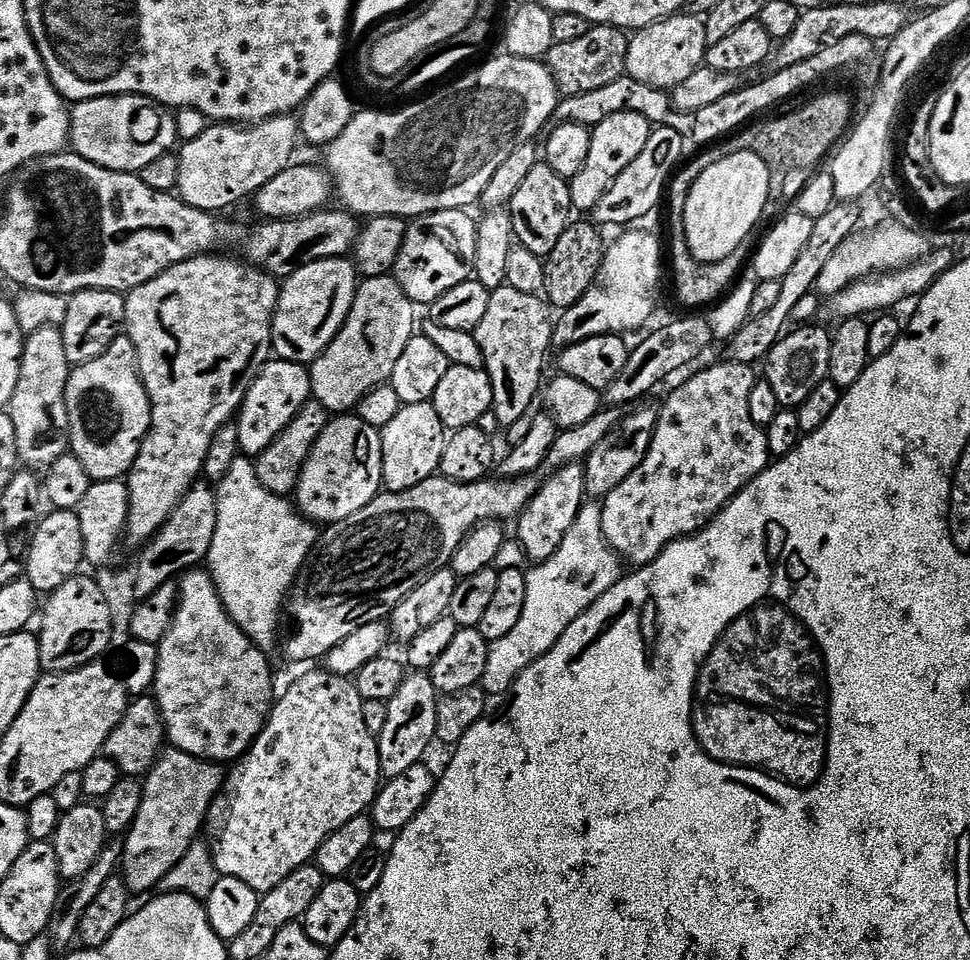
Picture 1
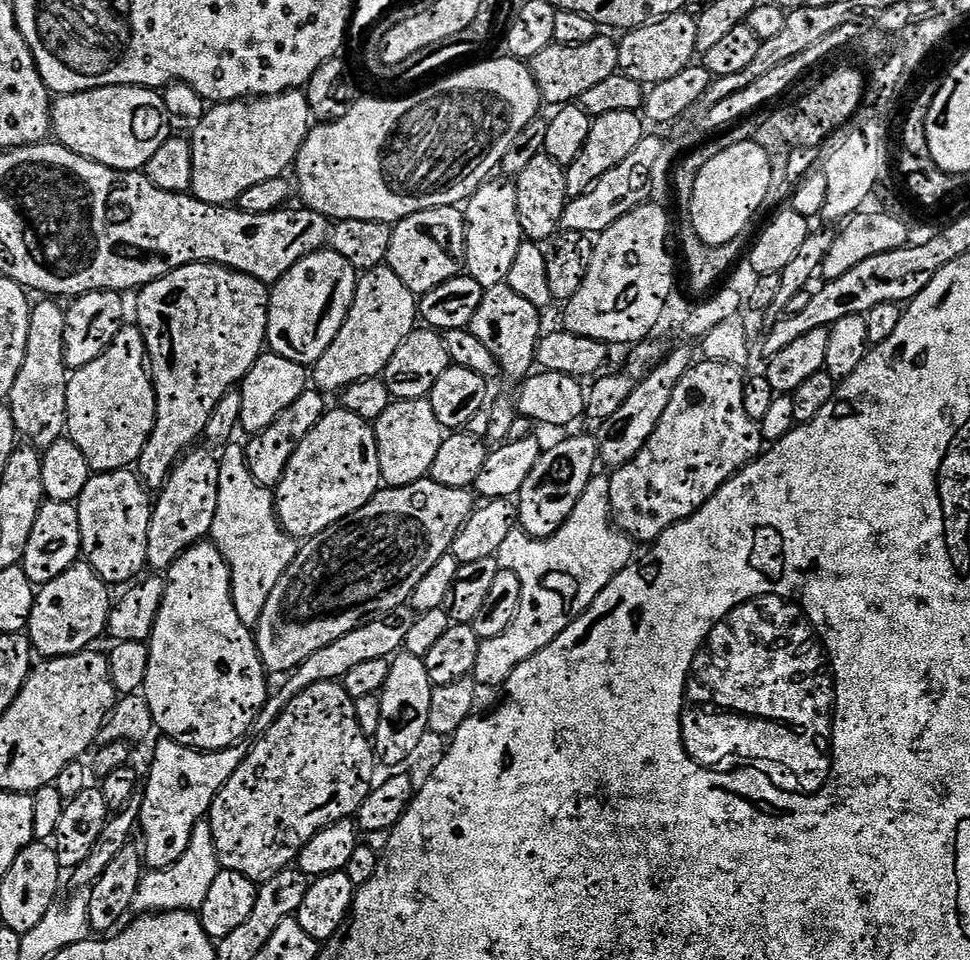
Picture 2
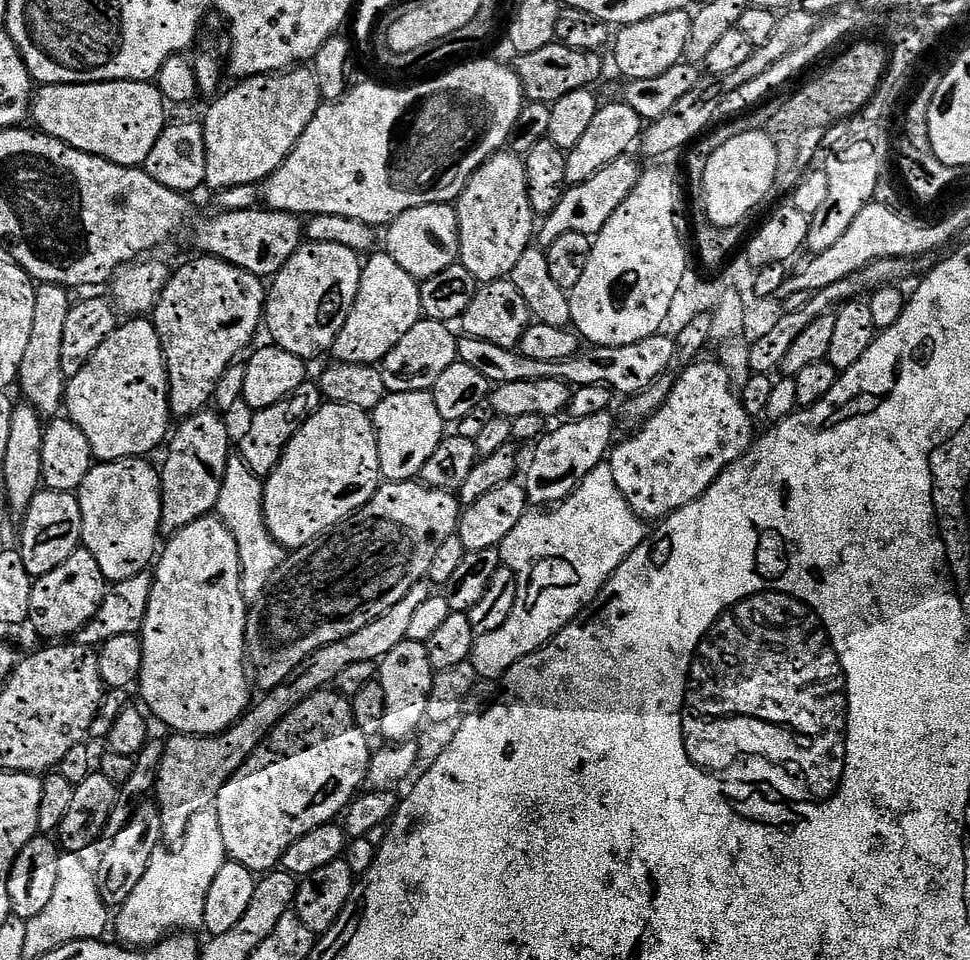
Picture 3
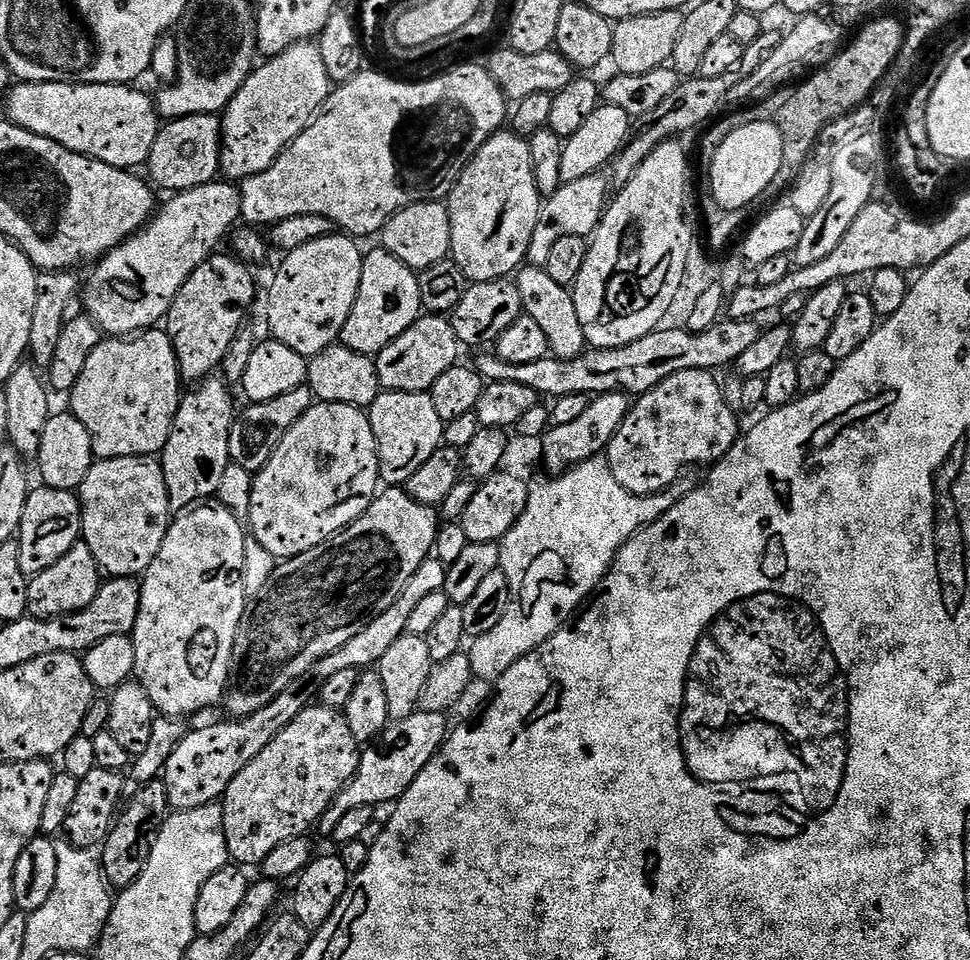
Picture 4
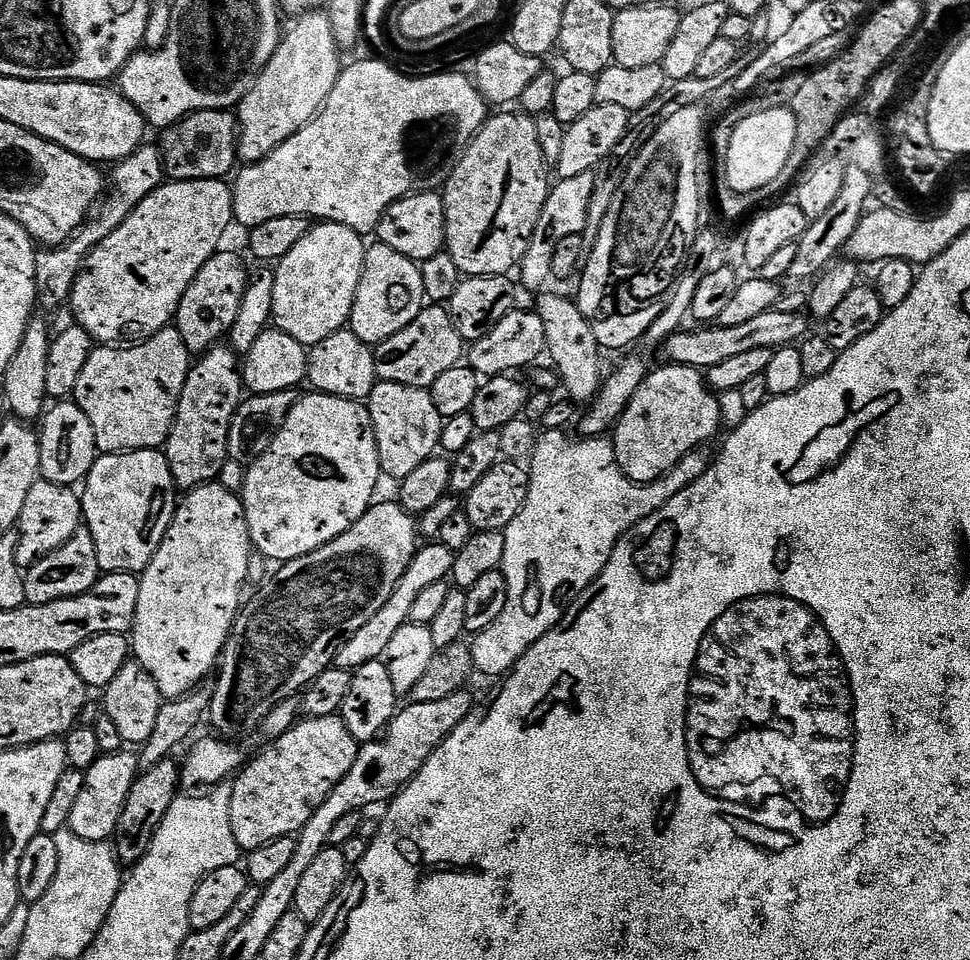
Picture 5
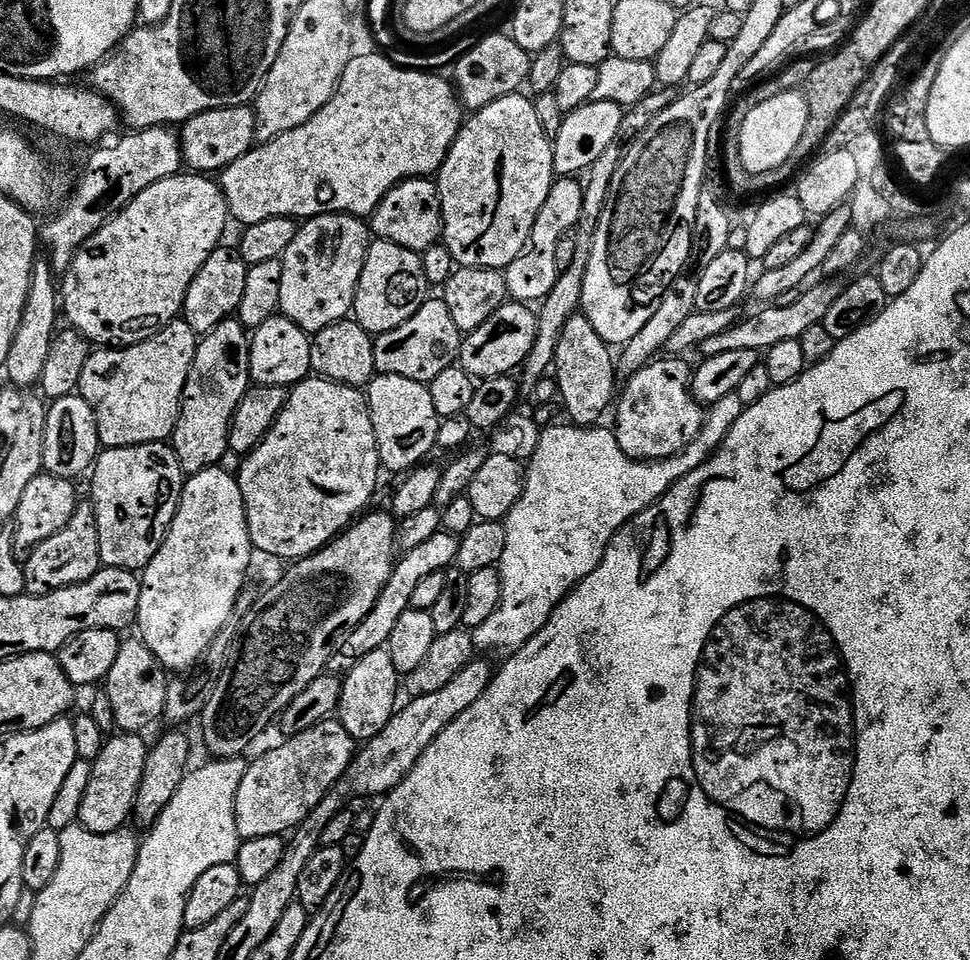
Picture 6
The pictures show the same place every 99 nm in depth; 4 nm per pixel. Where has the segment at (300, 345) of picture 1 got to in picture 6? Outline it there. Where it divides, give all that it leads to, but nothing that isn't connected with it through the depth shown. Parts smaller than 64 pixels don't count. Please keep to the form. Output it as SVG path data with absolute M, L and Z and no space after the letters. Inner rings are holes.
M347 214L314 216L299 225L294 242L280 260L279 311L302 331L315 334L345 319L346 306L356 301L356 287L364 269L362 254L367 253L370 243L365 228L363 219Z

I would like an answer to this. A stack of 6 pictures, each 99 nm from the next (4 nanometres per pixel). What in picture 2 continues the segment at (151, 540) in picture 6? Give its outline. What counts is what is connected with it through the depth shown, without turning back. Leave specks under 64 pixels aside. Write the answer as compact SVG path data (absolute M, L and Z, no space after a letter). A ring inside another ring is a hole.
M121 470L95 473L86 482L79 500L75 501L83 559L109 586L127 585L141 575L140 571L145 571L154 507L153 497L148 495L149 489L135 471Z

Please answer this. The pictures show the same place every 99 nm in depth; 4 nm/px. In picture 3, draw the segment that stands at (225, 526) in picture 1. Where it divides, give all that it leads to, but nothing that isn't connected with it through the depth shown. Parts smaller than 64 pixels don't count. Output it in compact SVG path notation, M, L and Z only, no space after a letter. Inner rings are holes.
M238 454L229 455L226 474L222 482L215 515L230 530L238 544L240 559L240 589L242 598L249 606L264 597L268 583L274 578L286 559L286 549L270 534L264 517L264 480L252 473L250 466Z

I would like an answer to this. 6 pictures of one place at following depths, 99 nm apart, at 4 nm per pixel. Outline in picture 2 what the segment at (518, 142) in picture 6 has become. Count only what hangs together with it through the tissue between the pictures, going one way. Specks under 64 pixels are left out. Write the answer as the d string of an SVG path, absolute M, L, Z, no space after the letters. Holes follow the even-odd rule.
M504 178L496 179L489 179L481 186L468 199L463 209L466 226L466 272L485 290L507 281L510 266L514 266L514 258L526 240L518 214L516 185Z

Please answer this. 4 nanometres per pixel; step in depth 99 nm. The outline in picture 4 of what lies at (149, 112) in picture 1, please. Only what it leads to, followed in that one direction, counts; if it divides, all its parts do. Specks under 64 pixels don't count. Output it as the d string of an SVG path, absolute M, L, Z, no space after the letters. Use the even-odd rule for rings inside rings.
M16 82L7 93L7 119L19 128L30 130L42 138L50 138L66 150L77 152L83 156L94 158L98 162L106 162L115 168L136 170L147 165L148 155L162 127L162 117L156 110L156 101L151 95L139 92L132 84L59 84L46 82Z

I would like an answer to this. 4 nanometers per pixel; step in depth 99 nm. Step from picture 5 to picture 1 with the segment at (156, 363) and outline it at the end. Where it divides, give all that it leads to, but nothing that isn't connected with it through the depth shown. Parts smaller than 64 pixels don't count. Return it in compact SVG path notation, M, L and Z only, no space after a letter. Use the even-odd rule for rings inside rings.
M121 334L105 352L98 354L98 358L75 365L66 386L66 402L70 452L78 458L78 462L82 462L90 479L95 482L127 477L140 453L140 444L152 424L152 403L148 400L144 379L136 364L134 342L130 342L126 334Z

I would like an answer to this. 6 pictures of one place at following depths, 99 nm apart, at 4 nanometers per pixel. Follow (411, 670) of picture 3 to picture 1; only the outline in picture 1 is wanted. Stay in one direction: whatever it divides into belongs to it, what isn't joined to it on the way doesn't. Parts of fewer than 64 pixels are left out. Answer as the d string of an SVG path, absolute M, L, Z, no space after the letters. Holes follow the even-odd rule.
M408 674L405 675L402 686L392 700L387 701L388 717L384 720L380 732L378 728L378 743L380 746L380 771L385 777L391 778L398 774L406 774L410 766L421 763L425 759L428 747L436 740L436 723L438 722L438 706L436 701L438 693L431 675L428 674Z

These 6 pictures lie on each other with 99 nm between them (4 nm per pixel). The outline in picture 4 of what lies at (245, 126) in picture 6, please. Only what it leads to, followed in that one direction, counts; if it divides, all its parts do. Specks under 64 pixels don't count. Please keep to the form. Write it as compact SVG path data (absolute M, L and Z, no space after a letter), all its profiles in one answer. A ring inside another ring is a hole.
M215 113L188 115L167 121L148 155L149 179L170 194L211 183L220 172L221 117Z

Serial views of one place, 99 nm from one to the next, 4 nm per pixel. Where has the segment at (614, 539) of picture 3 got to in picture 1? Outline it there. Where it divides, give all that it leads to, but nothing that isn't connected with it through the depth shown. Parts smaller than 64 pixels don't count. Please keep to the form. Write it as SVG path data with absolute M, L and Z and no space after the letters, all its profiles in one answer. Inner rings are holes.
M585 503L574 526L562 538L562 546L548 560L539 561L526 572L526 606L522 606L522 618L506 638L491 641L486 672L479 682L489 697L499 692L507 693L512 683L542 654L546 654L566 634L566 626L574 622L606 590L610 590L622 579L621 557L609 546L602 530L601 505Z

